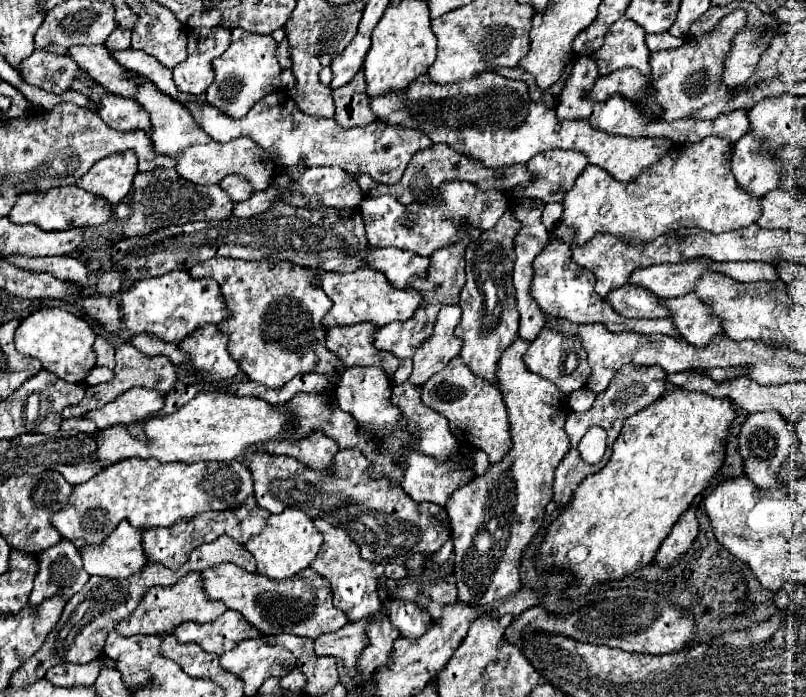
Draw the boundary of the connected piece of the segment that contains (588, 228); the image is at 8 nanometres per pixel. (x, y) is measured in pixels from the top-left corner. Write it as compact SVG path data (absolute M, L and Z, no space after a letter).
M706 137L700 143L688 143L682 149L670 151L664 159L660 159L656 165L652 165L646 173L642 173L632 183L620 183L608 171L596 165L588 165L562 201L564 213L562 213L560 223L574 229L576 245L588 243L596 233L610 233L610 235L620 237L624 243L646 245L654 241L656 237L670 231L678 231L682 227L700 227L710 233L724 233L724 231L748 227L756 223L756 219L762 213L760 199L748 195L744 189L738 187L730 171L730 165L726 161L728 145L730 143L720 137Z

